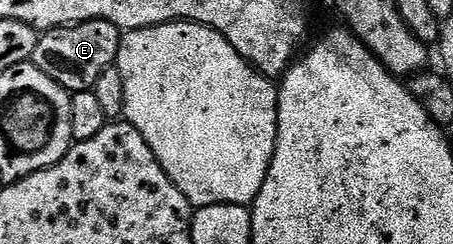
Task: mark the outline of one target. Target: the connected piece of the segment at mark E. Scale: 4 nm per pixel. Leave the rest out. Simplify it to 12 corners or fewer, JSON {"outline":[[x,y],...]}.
{"outline":[[110,22],[44,31],[32,63],[70,92],[117,61]]}

